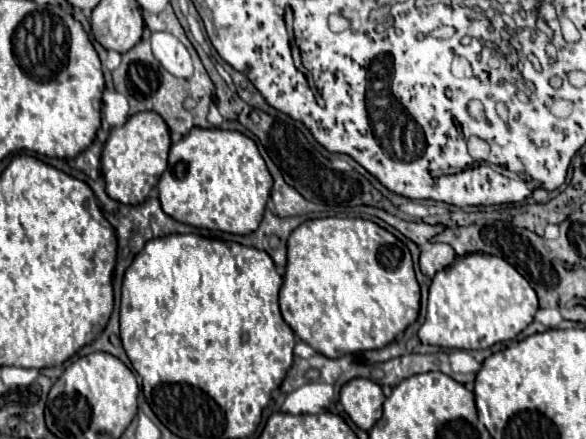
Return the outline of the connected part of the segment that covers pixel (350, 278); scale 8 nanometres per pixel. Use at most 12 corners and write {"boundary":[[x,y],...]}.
{"boundary":[[363,218],[287,240],[283,320],[327,358],[419,316],[409,248]]}

